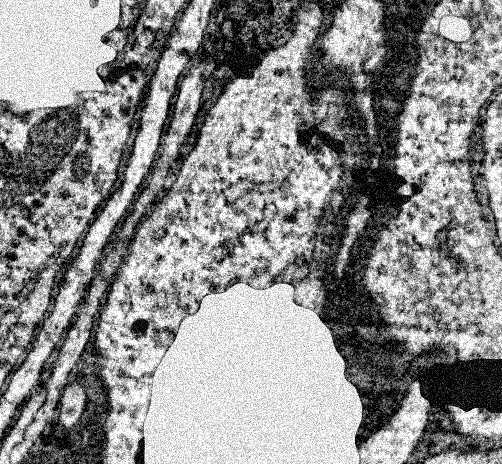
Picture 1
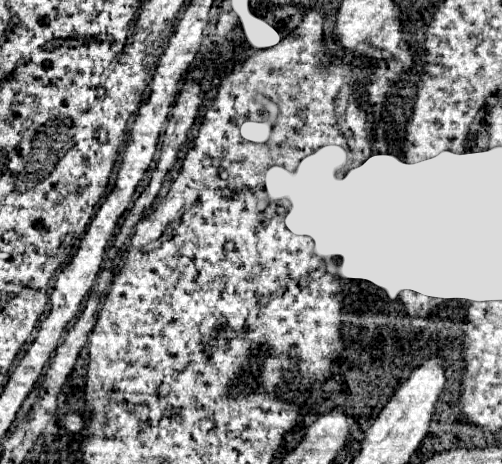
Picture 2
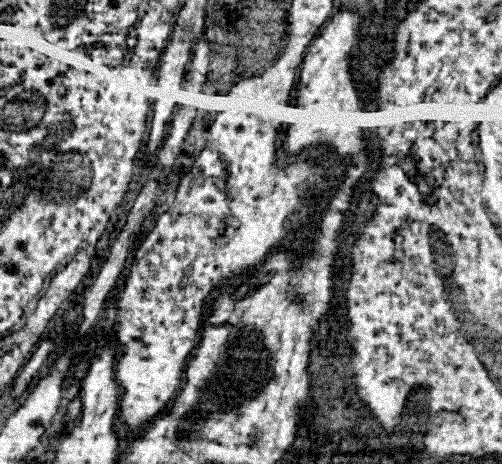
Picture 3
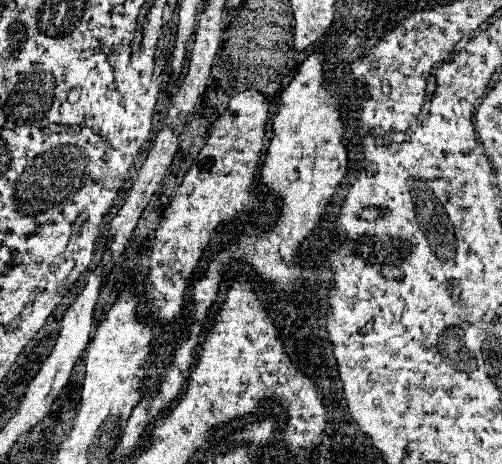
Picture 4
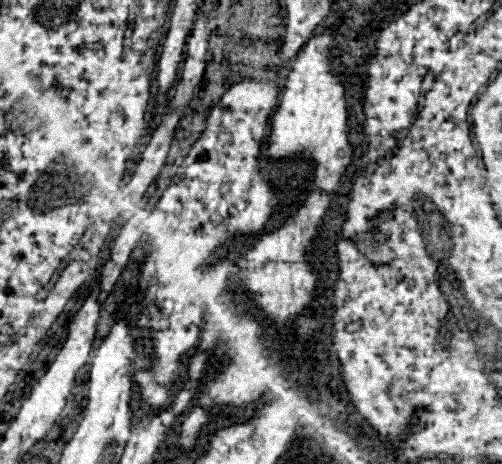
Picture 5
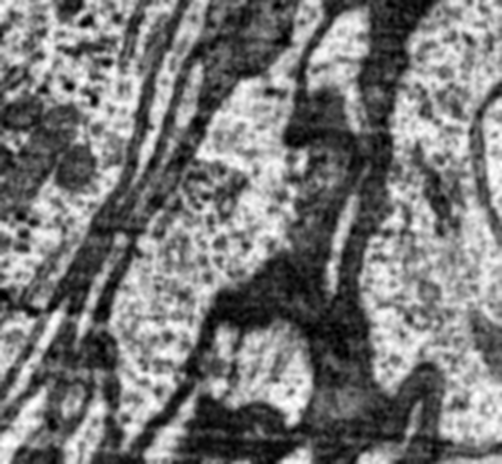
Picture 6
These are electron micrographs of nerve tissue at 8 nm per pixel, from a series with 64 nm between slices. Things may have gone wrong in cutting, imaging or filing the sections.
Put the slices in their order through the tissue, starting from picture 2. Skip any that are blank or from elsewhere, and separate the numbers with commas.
2, 1, 6, 3, 5, 4

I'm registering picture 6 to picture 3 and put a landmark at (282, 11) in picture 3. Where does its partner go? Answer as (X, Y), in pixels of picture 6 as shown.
(282, 13)

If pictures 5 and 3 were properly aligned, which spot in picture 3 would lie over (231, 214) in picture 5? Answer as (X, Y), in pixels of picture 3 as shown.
(234, 230)

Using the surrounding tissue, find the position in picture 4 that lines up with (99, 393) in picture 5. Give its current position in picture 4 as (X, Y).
(94, 387)

